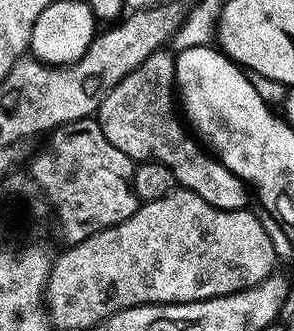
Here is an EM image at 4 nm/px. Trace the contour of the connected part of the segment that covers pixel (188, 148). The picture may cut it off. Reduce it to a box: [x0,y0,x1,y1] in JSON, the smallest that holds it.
[97,50,248,210]

